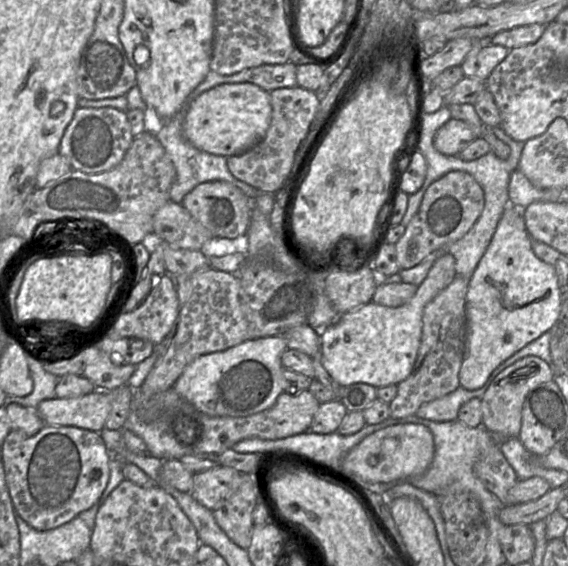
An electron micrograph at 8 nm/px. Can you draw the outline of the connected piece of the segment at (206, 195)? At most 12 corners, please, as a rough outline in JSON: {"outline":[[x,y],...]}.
{"outline":[[226,181],[197,185],[182,206],[213,237],[248,231],[255,199]]}

